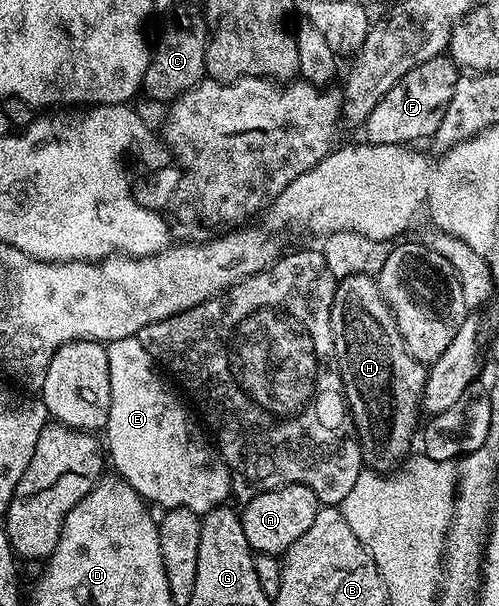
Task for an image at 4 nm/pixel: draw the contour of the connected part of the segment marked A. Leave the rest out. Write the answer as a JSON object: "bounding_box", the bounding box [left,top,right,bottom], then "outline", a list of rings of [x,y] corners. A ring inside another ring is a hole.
{"bounding_box":[239,484,319,554],"outline":[[[288,484],[282,488],[273,488],[270,492],[258,492],[244,501],[239,515],[243,534],[250,549],[257,554],[283,554],[293,545],[299,534],[304,534],[307,526],[315,522],[319,505],[315,494],[302,484]]]}

